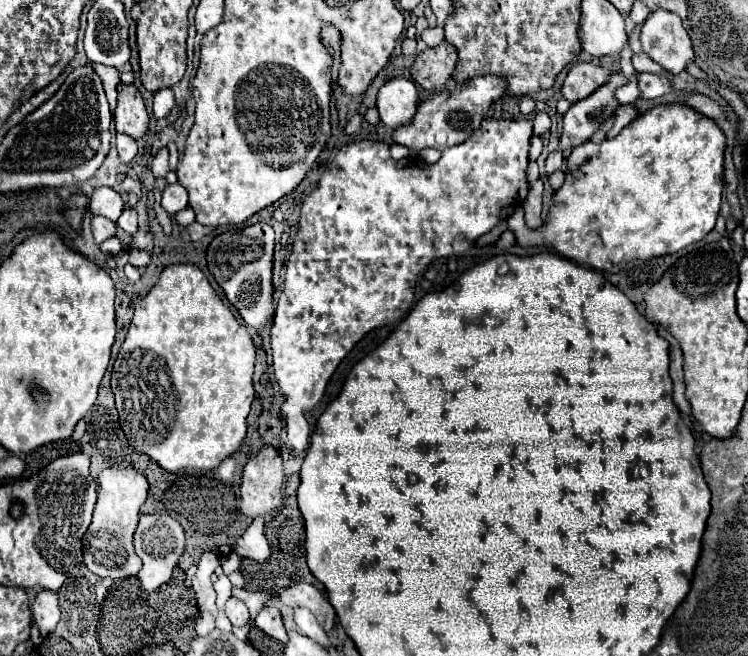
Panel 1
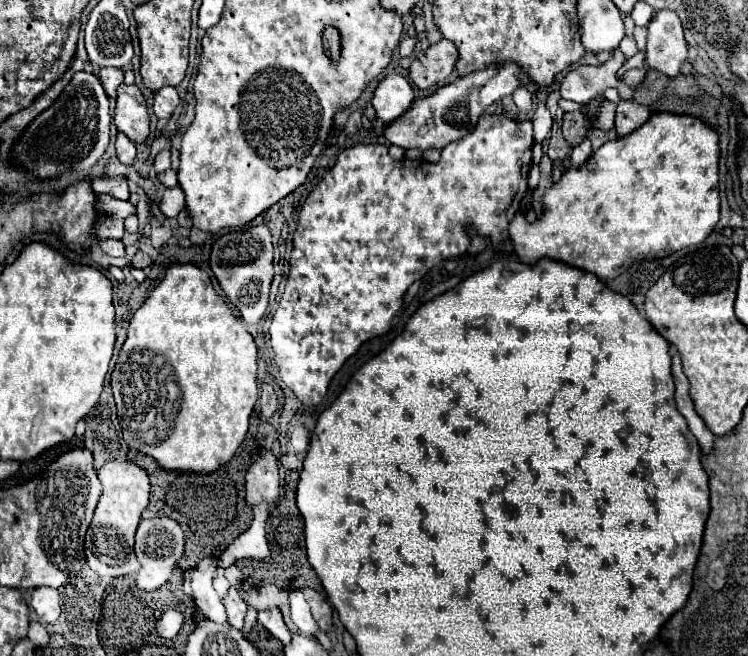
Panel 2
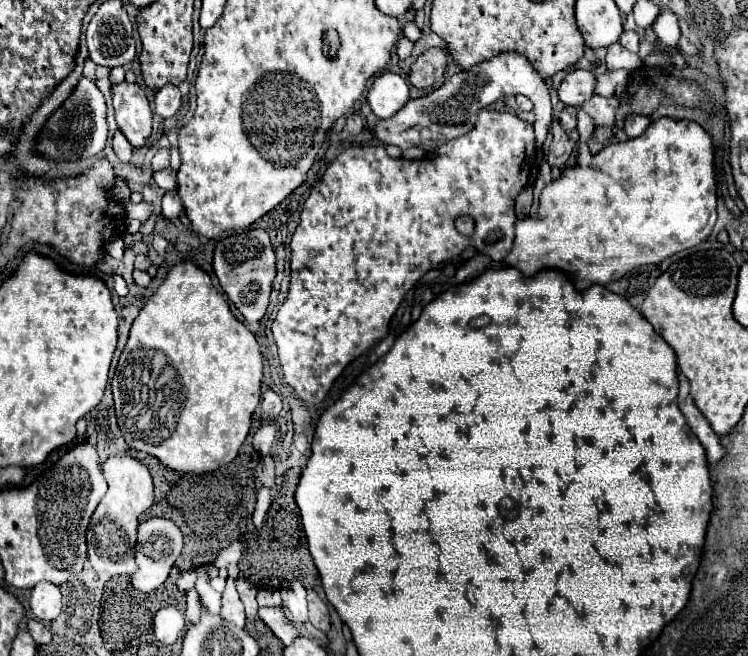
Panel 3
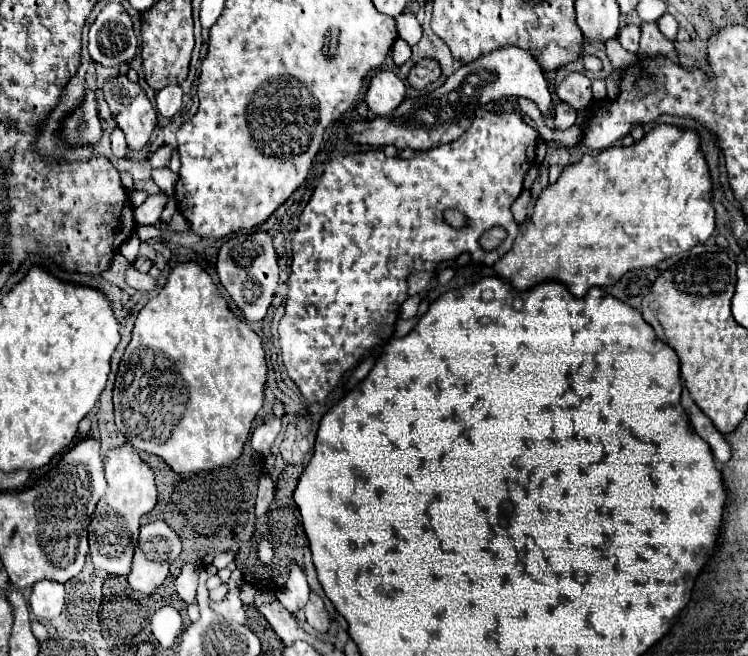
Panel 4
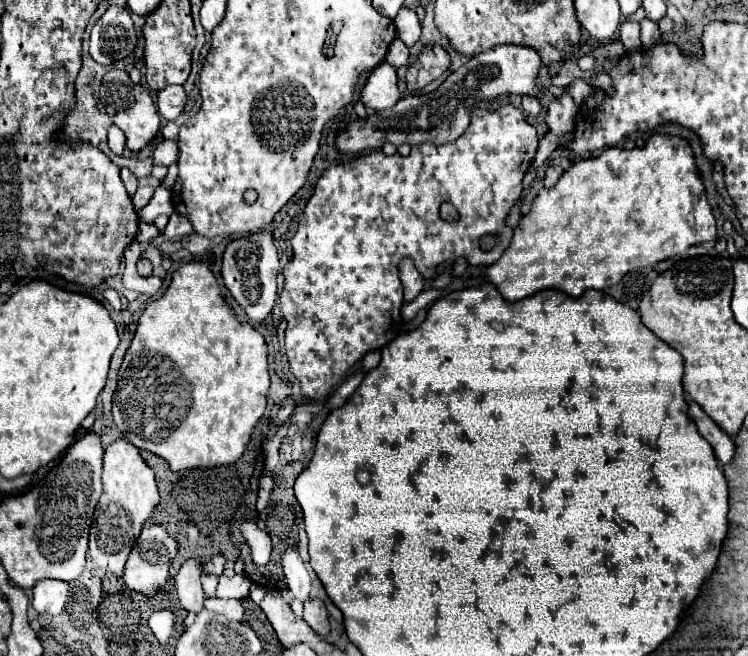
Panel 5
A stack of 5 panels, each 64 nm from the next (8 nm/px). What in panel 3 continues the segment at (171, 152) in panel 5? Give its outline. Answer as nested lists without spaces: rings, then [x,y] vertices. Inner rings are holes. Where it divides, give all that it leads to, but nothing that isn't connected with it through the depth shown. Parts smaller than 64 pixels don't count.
[[[162,148],[152,158],[152,168],[154,170],[162,170],[162,168],[168,168],[168,166],[170,166],[170,152],[166,148]]]

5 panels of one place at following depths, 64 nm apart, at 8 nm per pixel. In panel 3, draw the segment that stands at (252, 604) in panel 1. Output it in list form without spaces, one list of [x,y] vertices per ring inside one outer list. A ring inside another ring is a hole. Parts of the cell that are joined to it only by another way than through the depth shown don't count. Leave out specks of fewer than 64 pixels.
[[[258,590],[256,600],[258,600],[260,608],[264,608],[264,606],[282,606],[280,590]],[[308,590],[308,608],[310,608],[310,622],[314,628],[328,632],[330,630],[330,612],[328,606],[320,600],[314,590]]]

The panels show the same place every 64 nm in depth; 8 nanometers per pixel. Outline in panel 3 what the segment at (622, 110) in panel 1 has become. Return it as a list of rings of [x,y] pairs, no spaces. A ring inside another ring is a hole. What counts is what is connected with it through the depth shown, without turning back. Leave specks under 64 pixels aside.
[[[632,115],[625,119],[623,131],[629,138],[640,136],[648,127],[650,118],[643,115]]]

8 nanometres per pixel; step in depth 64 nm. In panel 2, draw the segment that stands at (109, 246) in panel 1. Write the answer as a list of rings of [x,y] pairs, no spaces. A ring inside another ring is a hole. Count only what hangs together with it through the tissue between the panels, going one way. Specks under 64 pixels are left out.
[[[102,240],[100,248],[110,256],[122,256],[124,254],[124,244],[120,240]]]

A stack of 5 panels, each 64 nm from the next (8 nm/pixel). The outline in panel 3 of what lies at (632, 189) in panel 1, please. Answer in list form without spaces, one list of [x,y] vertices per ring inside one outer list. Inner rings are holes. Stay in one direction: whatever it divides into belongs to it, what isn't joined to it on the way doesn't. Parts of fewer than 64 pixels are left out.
[[[662,116],[658,120],[654,120],[642,136],[638,138],[630,138],[628,142],[620,142],[620,144],[608,144],[604,146],[598,154],[592,155],[592,162],[589,168],[583,168],[576,160],[573,166],[566,167],[562,171],[562,176],[554,182],[550,182],[540,196],[540,208],[538,208],[538,220],[532,220],[532,224],[524,224],[524,226],[516,226],[516,242],[512,246],[512,252],[506,256],[506,264],[508,266],[516,266],[520,268],[524,274],[532,276],[534,272],[538,272],[540,268],[558,268],[564,270],[568,274],[572,274],[572,280],[576,282],[578,290],[584,290],[584,280],[590,280],[594,284],[608,284],[612,280],[622,278],[628,270],[642,266],[642,264],[658,264],[662,260],[666,260],[668,256],[698,246],[700,242],[704,242],[710,234],[712,228],[716,224],[716,172],[714,172],[714,146],[712,146],[712,136],[696,122],[692,120],[674,120],[668,116]]]

